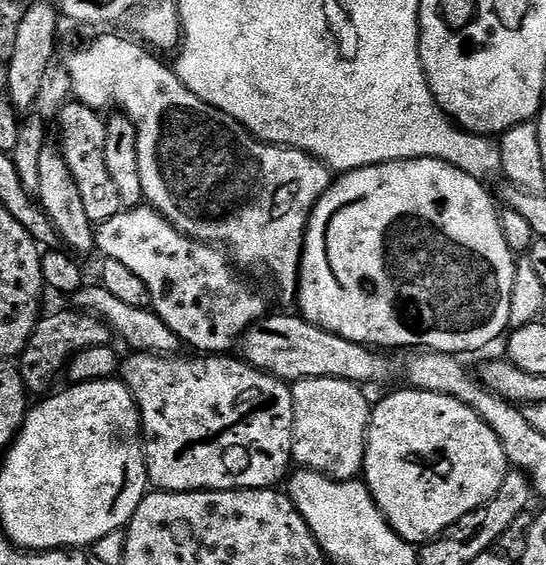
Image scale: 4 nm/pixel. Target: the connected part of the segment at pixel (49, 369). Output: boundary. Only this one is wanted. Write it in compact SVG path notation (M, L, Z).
M68 308L68 310L59 310L56 314L44 313L35 326L29 344L17 359L19 374L23 377L21 382L28 395L46 395L52 389L50 386L58 380L59 374L61 378L75 355L89 348L108 345L112 341L110 338L113 338L113 331L106 322L82 314L80 310Z

